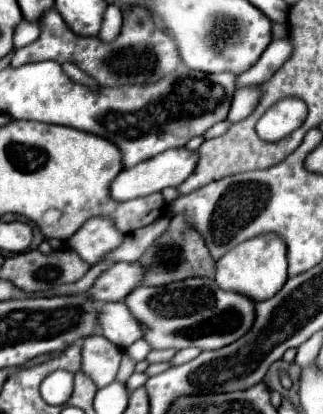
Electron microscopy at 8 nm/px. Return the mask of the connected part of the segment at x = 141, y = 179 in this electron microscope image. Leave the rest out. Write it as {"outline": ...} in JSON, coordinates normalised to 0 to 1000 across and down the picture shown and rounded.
{"outline":[[[570,355],[508,365],[502,374],[483,374],[477,384],[458,384],[452,394],[427,394],[427,403],[402,403],[402,413],[365,418],[365,428],[341,442],[341,476],[353,486],[402,486],[421,476],[446,476],[446,471],[502,461],[508,452],[545,452],[601,413],[607,389],[613,389],[607,365],[582,365]]]}

